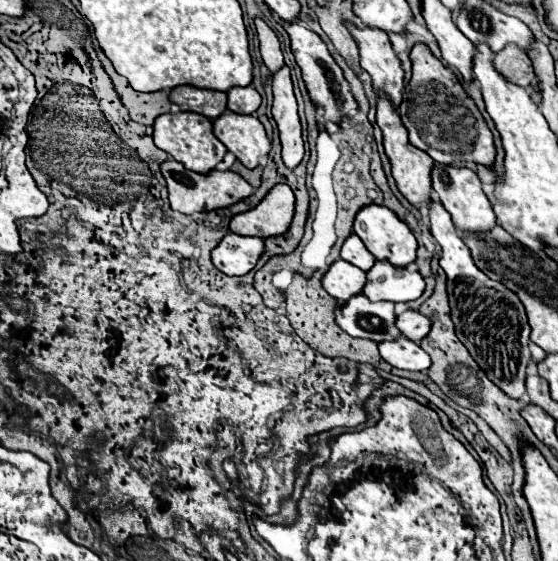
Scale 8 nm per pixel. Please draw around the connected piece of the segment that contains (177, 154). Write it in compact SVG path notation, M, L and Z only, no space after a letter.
M179 111L179 113L163 113L157 117L153 123L153 139L155 145L163 151L167 151L173 159L181 161L187 169L197 171L197 173L207 173L217 167L217 163L223 159L227 153L225 145L213 135L211 121L207 117L201 117L199 113L189 113L189 111Z

